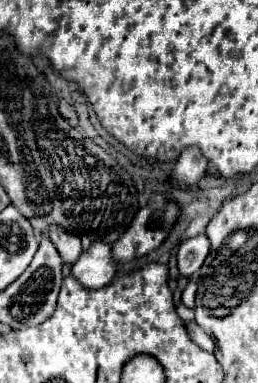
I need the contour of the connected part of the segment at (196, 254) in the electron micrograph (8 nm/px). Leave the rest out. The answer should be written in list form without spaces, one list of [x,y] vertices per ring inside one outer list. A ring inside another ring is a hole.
[[[197,235],[197,237],[181,243],[179,255],[177,255],[177,265],[179,265],[181,275],[189,277],[195,271],[199,271],[207,253],[209,253],[209,239],[205,235]]]

